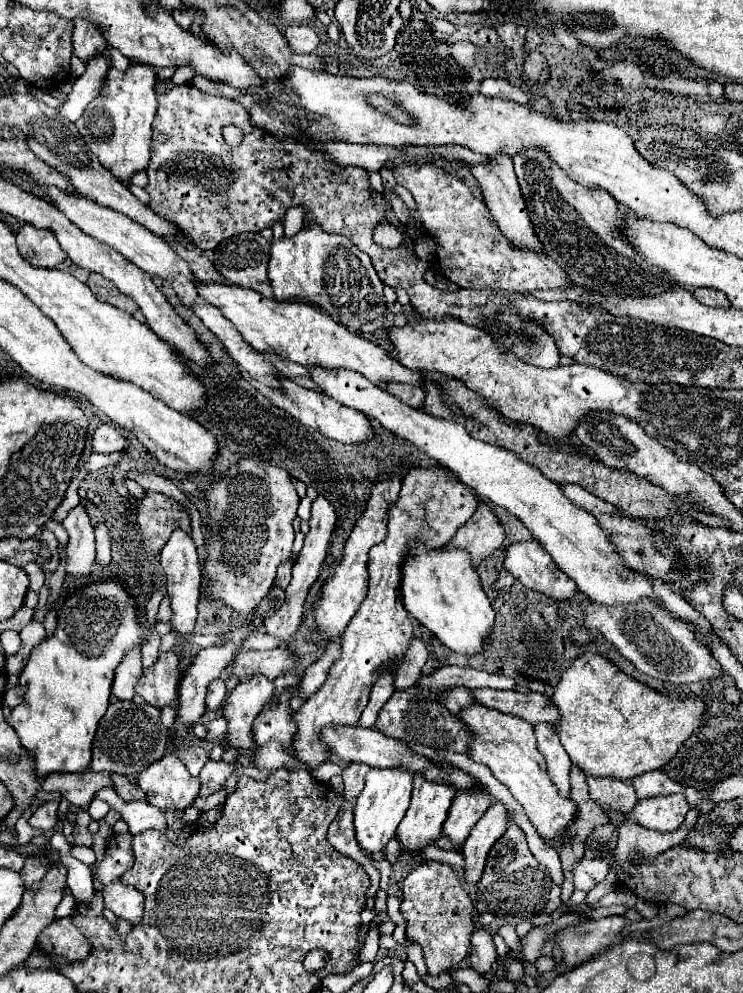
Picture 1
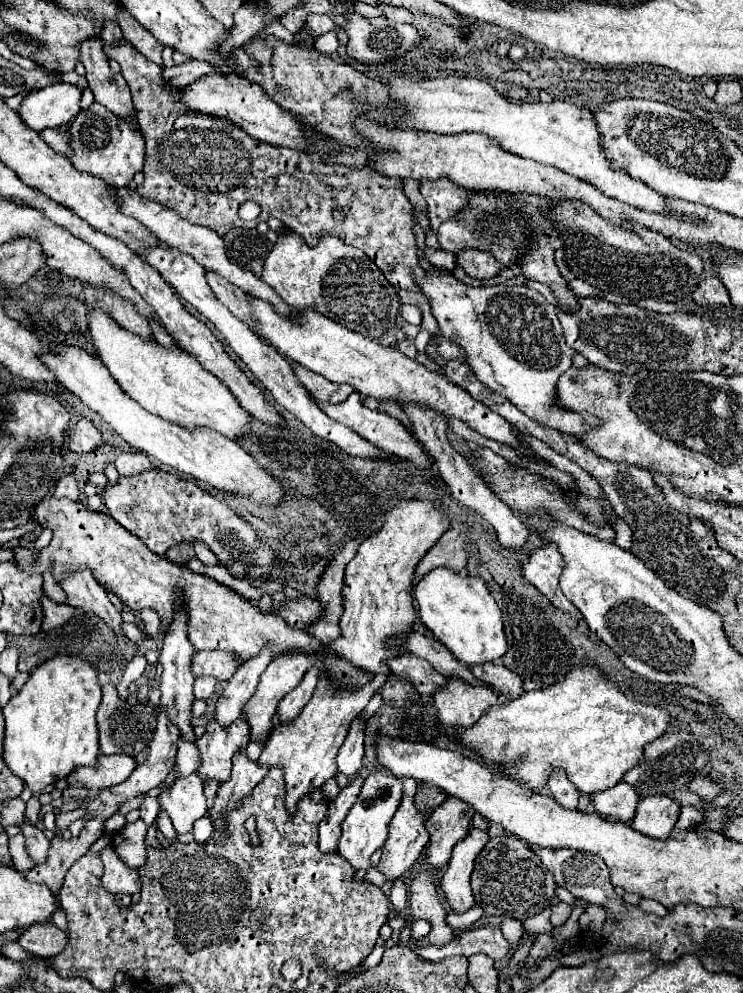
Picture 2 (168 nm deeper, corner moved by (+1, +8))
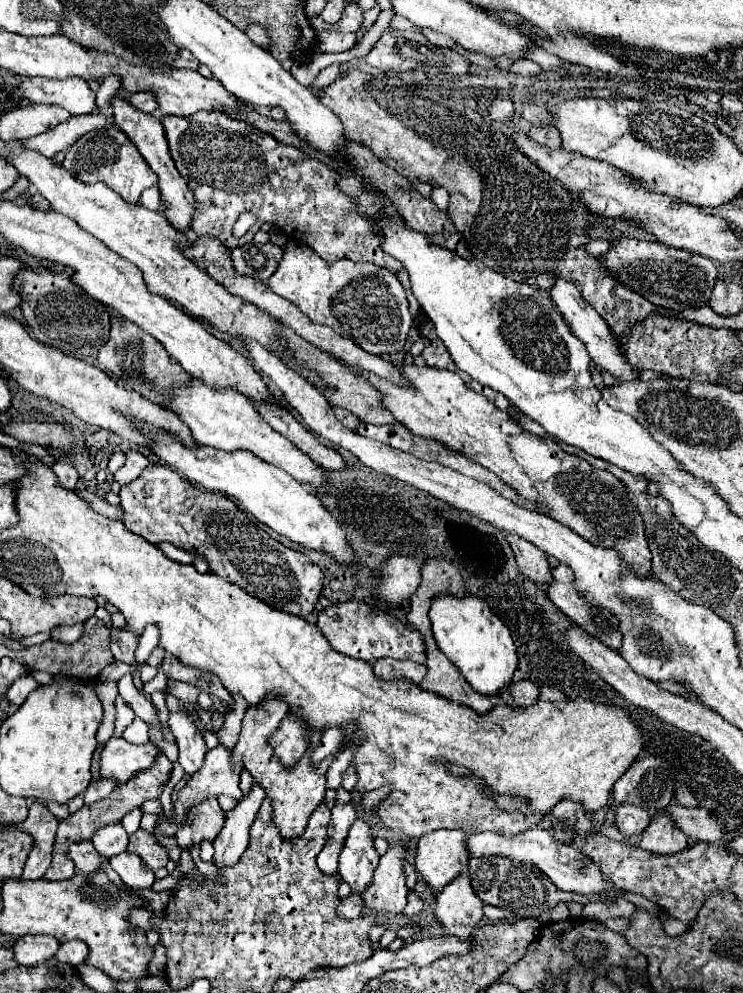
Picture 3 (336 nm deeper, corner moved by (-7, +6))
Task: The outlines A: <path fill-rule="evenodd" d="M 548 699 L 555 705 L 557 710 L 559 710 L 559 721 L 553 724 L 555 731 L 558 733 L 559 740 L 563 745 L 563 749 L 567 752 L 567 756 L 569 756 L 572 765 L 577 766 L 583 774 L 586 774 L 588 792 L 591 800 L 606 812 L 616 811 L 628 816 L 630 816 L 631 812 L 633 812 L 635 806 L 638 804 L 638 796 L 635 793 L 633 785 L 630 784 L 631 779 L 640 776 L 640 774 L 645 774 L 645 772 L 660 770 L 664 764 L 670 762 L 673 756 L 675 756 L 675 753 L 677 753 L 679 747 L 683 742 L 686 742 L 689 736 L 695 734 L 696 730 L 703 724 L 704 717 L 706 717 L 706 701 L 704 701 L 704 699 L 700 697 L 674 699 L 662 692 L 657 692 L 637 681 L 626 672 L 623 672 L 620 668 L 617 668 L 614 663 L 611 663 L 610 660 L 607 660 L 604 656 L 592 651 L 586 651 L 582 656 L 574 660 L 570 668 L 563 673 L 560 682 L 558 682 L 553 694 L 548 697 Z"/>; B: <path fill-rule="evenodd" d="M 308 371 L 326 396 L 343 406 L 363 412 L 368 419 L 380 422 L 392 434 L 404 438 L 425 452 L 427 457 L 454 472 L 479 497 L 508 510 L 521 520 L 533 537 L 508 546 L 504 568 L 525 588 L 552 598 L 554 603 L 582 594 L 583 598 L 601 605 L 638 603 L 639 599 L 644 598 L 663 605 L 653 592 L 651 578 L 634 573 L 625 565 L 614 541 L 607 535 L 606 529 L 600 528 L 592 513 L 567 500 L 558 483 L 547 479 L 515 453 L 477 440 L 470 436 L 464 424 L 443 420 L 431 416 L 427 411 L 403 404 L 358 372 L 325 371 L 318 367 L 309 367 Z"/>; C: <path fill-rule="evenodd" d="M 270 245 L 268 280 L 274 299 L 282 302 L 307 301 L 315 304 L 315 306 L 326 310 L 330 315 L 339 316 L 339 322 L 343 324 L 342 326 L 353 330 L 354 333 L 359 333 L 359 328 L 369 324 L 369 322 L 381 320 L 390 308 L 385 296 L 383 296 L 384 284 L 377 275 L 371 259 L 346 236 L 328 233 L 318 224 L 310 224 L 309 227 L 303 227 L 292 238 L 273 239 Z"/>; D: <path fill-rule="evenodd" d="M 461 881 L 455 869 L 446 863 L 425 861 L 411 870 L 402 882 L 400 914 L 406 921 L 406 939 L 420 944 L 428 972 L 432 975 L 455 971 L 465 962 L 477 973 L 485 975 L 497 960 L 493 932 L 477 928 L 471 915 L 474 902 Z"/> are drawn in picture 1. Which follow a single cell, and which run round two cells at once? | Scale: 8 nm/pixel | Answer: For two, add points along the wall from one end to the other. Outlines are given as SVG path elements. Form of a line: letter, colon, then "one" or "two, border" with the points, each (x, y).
A: two, border (586, 776), (608, 776), (629, 781)
B: two, border (532, 539), (550, 555), (554, 563), (575, 583), (578, 593)
C: one
D: two, border (476, 927), (470, 935), (467, 961)

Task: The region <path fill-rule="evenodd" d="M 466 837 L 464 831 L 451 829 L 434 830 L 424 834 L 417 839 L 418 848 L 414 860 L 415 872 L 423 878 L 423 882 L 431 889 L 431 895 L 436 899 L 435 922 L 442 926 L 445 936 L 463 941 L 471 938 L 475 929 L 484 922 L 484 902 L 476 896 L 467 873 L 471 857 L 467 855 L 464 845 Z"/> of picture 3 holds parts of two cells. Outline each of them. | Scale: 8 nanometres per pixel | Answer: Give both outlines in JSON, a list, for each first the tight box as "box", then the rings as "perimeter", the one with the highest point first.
[{"box":[415,829,471,897],"perimeter":[[[440,829],[417,839],[415,872],[423,878],[423,882],[426,882],[433,897],[436,897],[444,886],[449,885],[455,878],[467,873],[468,861],[471,860],[471,857],[467,855],[467,848],[464,845],[466,837],[467,835],[462,830]]]},{"box":[435,873,484,940],"perimeter":[[[468,873],[444,886],[435,899],[435,922],[442,926],[445,936],[468,940],[484,922],[484,902],[472,889]]]}]

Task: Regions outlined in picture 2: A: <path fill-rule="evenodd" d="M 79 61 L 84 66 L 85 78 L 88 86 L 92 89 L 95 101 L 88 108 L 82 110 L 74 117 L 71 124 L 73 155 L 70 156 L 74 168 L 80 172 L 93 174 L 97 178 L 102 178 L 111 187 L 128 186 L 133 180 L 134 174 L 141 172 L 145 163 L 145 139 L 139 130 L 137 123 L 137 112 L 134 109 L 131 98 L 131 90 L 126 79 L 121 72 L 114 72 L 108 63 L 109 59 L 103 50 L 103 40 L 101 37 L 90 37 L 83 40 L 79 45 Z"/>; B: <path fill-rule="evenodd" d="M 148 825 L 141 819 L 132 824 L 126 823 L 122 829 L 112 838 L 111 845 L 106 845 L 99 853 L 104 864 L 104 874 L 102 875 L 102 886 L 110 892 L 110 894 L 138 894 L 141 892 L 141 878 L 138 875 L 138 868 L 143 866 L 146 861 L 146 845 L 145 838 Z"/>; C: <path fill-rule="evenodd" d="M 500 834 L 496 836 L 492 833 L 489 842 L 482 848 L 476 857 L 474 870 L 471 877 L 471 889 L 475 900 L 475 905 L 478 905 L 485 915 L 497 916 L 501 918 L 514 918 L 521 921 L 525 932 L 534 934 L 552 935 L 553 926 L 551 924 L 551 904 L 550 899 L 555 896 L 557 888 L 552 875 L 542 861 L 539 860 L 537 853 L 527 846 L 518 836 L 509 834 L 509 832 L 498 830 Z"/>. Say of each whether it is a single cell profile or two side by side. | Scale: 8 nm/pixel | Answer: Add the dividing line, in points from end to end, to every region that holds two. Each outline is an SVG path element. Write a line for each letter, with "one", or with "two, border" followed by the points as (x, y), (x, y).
A: two, border (94, 101), (101, 103), (109, 111), (126, 117), (135, 124)
B: two, border (111, 844), (115, 854), (124, 863), (137, 869)
C: two, border (550, 907), (545, 907), (522, 923)

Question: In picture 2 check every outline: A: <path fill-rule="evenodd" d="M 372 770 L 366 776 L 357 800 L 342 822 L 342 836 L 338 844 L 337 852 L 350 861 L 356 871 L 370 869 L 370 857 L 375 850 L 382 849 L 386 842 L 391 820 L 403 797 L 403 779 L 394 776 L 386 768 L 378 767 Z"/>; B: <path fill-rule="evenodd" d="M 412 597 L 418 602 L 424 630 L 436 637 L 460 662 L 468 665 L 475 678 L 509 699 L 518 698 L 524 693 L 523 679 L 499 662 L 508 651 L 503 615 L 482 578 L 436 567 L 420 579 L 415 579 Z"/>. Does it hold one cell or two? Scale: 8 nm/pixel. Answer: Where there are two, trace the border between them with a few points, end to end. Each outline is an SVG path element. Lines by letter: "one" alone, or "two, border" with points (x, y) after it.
A: one
B: two, border (498, 661), (474, 663), (469, 667)

